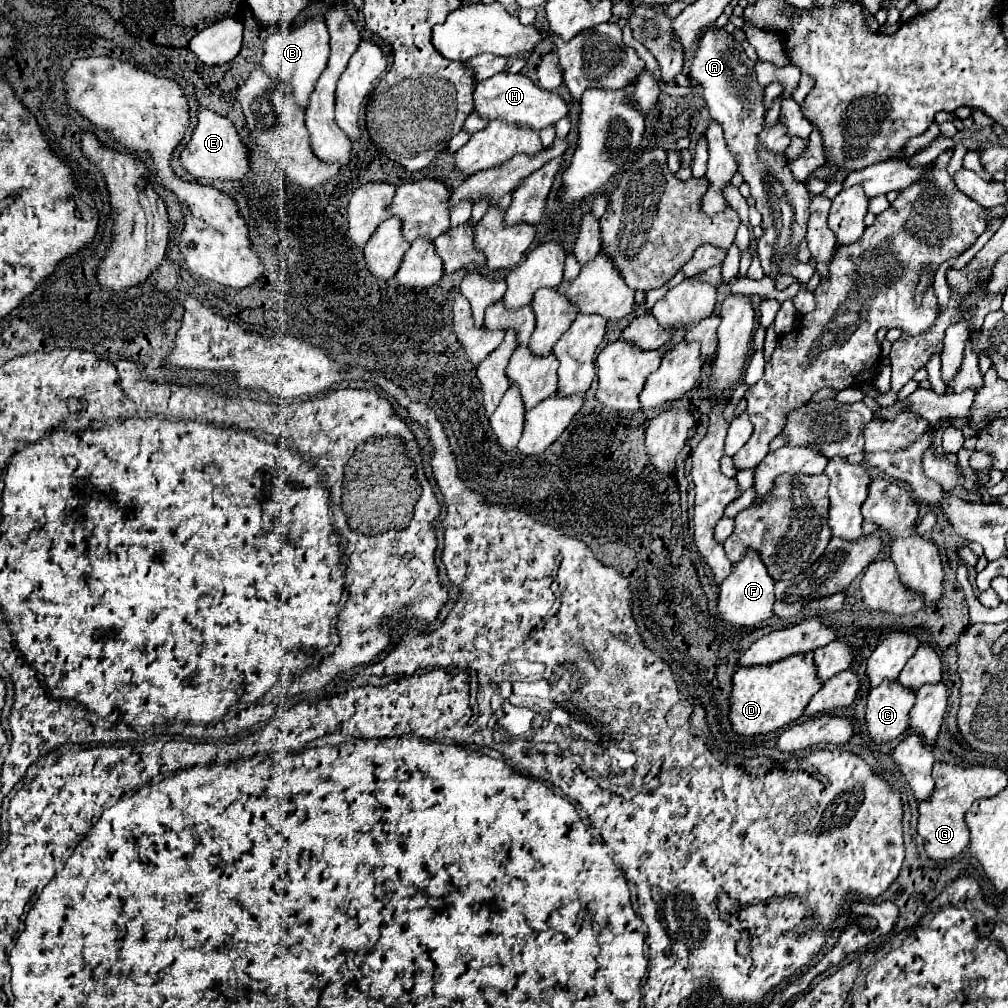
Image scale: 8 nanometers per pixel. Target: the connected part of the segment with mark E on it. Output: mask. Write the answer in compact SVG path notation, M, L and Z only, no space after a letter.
M198 112L196 126L192 130L192 138L182 150L180 164L184 170L194 178L208 178L208 180L240 180L248 172L248 154L242 140L236 134L234 124L218 116L214 112Z

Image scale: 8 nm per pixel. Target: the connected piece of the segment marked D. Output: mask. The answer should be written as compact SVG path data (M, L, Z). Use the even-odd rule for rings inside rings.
M798 654L780 660L770 666L750 666L738 668L732 676L730 692L730 724L738 736L758 736L768 734L778 728L788 726L798 720L808 706L814 692L822 686L816 678L816 666L812 654Z

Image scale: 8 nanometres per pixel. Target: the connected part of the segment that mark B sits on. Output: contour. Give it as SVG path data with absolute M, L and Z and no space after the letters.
M318 16L318 18L308 20L300 28L292 28L290 32L276 32L264 42L264 56L262 56L260 66L272 80L286 80L292 84L292 96L302 110L308 108L308 100L314 90L314 84L326 68L328 52L330 52L328 38L330 36L328 36L324 18Z

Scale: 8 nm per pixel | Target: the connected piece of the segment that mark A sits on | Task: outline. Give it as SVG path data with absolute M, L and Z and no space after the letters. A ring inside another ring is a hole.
M710 28L702 36L700 46L694 52L690 72L692 80L696 80L704 88L704 100L708 104L710 116L722 126L728 150L734 154L738 172L750 186L750 194L756 200L756 210L762 214L760 226L764 234L758 240L758 256L766 276L776 282L780 274L788 274L800 284L806 284L812 278L814 268L810 262L800 262L796 258L796 248L800 246L800 242L804 242L808 206L812 198L804 182L798 182L786 168L784 156L774 158L766 150L762 150L760 156L756 154L758 134L764 128L766 110L762 106L764 88L756 82L754 62L746 56L742 44L736 42L730 34L718 28Z

